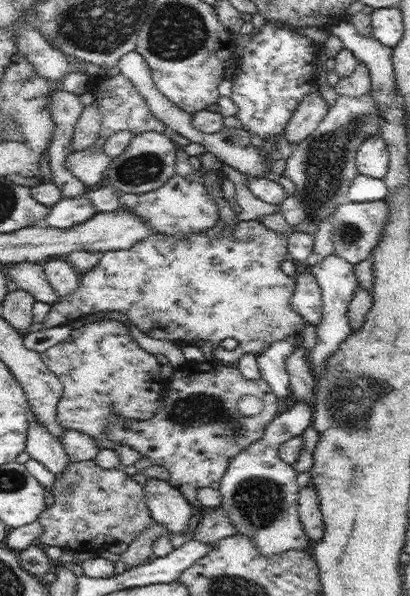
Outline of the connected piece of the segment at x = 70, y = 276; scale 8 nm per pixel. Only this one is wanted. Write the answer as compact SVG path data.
M60 258L50 259L43 266L47 279L58 298L74 294L74 291L79 287L81 277L69 261Z

